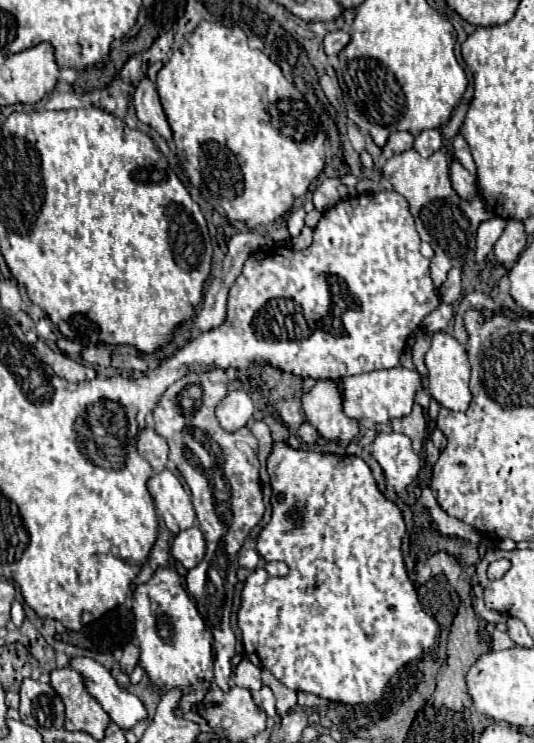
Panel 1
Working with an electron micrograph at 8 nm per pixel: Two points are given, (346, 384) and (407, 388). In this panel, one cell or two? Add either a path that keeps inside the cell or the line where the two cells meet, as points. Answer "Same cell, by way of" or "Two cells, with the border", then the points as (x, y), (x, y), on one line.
Same cell, by way of (371, 386), (391, 391), (407, 394)

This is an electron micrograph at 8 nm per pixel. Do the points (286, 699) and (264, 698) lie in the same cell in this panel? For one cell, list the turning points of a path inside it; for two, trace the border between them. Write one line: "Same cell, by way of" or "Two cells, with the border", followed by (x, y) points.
Two cells, with the border (263, 686), (267, 686), (269, 687), (269, 689), (271, 689), (271, 691), (273, 691), (273, 695), (276, 699), (276, 710), (278, 716), (280, 717)

